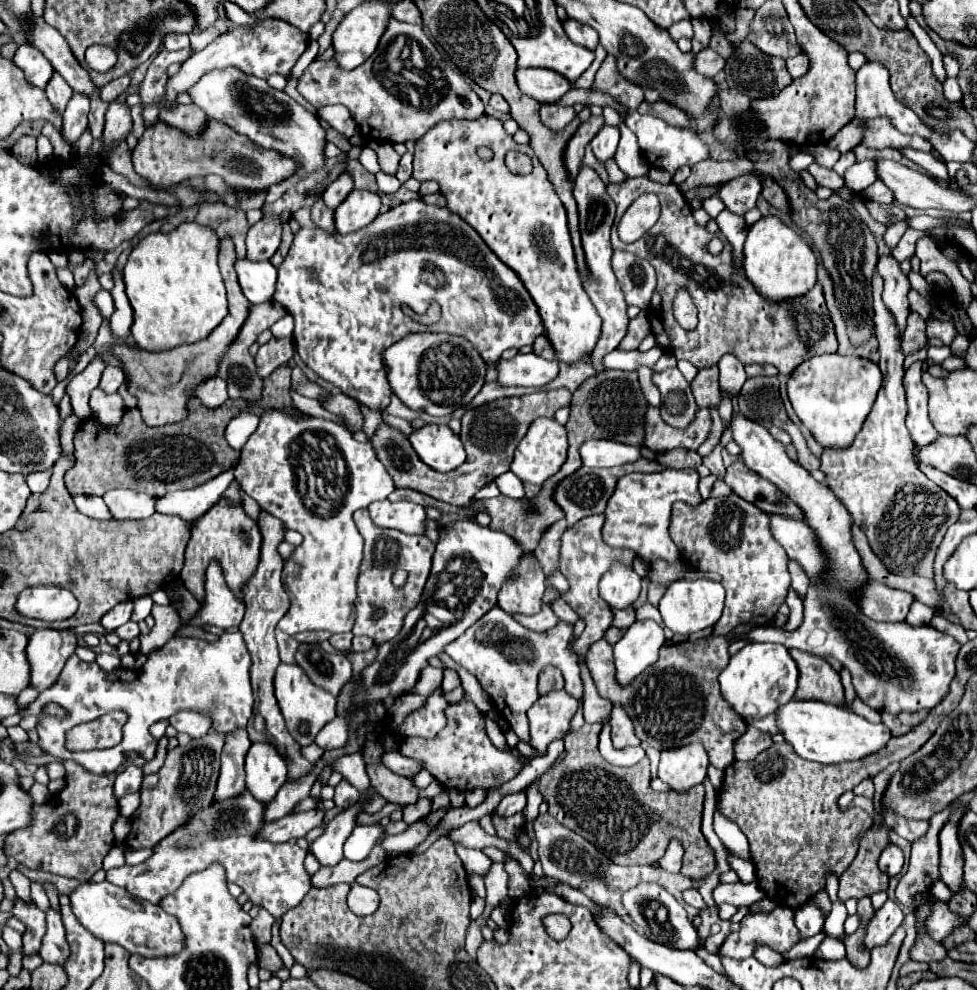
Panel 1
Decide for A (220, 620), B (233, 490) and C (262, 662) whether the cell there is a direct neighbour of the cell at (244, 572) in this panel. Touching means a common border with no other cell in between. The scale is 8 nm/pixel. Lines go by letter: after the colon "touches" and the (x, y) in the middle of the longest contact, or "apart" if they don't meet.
A: touches (224, 580)
B: touches (229, 502)
C: touches (258, 563)

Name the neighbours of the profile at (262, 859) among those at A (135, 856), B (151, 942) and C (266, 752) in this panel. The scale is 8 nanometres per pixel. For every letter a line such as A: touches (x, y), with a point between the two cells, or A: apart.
A: touches (141, 862)
B: touches (131, 894)
C: touches (254, 797)

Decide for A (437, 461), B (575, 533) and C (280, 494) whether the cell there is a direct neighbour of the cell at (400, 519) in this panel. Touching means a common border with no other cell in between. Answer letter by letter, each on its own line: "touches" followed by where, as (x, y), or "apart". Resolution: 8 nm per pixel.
A: apart
B: apart
C: touches (376, 501)

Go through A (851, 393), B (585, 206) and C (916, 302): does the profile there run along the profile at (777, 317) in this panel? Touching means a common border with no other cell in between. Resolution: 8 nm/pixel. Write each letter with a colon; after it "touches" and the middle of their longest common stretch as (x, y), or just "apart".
A: touches (812, 357)
B: touches (614, 217)
C: apart

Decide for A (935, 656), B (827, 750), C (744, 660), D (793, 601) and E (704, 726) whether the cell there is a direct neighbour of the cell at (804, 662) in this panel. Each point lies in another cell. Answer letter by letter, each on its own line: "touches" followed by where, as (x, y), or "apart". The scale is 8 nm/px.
A: touches (807, 652)
B: touches (820, 700)
C: touches (798, 670)
D: apart
E: apart

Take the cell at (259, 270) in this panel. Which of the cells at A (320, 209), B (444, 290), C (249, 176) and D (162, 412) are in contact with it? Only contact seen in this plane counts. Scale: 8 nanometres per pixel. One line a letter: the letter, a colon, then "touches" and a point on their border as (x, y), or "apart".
A: apart
B: touches (275, 283)
C: apart
D: touches (239, 284)

